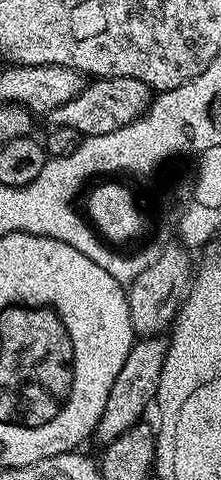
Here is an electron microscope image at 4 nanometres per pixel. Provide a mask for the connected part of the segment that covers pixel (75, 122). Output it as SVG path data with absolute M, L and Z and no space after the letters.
M130 76L97 78L89 81L84 90L78 92L78 96L66 100L66 104L53 110L50 122L52 126L74 128L81 136L114 132L118 128L129 126L135 118L142 117L151 106L153 97L153 91L142 80L134 80Z

